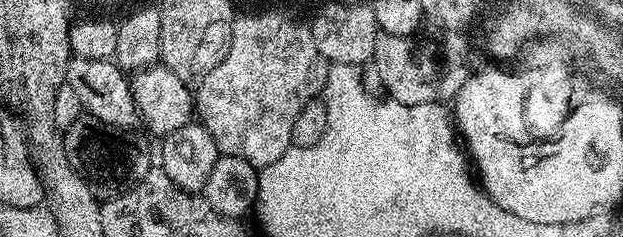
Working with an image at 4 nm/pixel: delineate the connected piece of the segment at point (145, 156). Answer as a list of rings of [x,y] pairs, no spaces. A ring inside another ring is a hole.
[[[89,115],[80,116],[62,133],[64,154],[78,176],[92,188],[97,201],[103,203],[120,197],[144,180],[154,168],[154,149],[135,128],[111,126]]]

